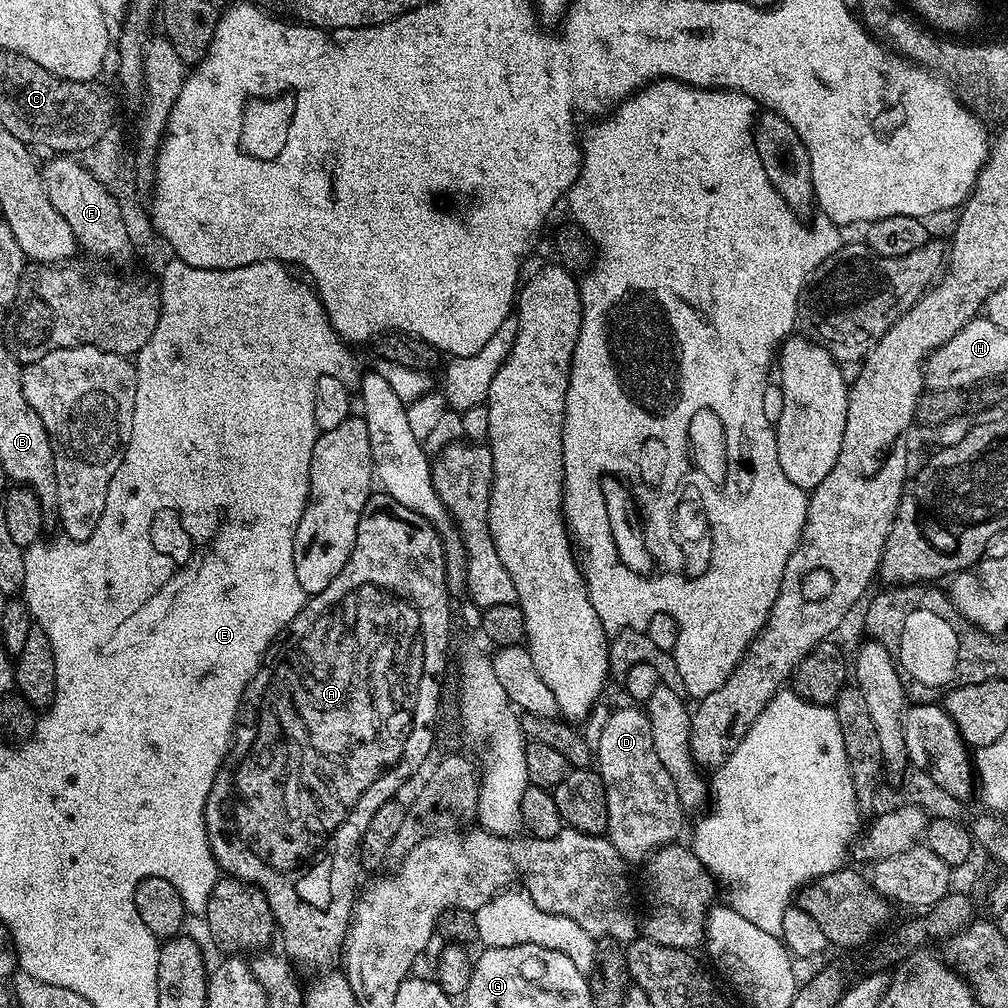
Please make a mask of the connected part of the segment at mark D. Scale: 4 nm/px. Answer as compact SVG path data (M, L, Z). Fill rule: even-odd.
M636 706L628 707L632 708L620 708L602 720L600 724L602 738L594 749L594 764L606 790L606 806L608 807L606 838L612 843L614 850L618 850L618 854L625 862L633 862L632 860L644 862L652 853L673 843L679 837L676 835L684 828L686 809L678 798L674 778L666 774L666 766L662 766L658 754L654 754L654 738L650 730L647 711Z

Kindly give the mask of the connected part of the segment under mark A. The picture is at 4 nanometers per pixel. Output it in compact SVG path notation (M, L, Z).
M373 494L369 496L362 510L358 534L354 538L354 550L346 566L338 570L338 578L334 578L334 582L330 582L326 590L307 601L306 612L312 617L305 622L304 629L299 632L296 626L285 628L274 644L275 652L277 651L276 661L273 664L261 663L255 678L248 681L238 723L232 733L228 757L218 770L214 786L210 786L210 794L206 798L204 821L208 835L207 848L214 854L216 867L221 873L262 890L266 902L270 902L279 935L284 935L283 951L297 965L324 968L335 960L337 963L348 938L354 905L358 899L356 875L361 875L362 872L362 834L366 826L370 826L374 810L378 810L382 802L393 799L399 793L396 791L423 766L424 759L432 752L432 743L436 740L436 719L440 716L440 675L448 668L448 647L452 644L452 603L454 600L448 591L446 578L444 544L440 541L434 525L426 522L422 514L414 514L414 510L406 510L406 506L398 502Z

